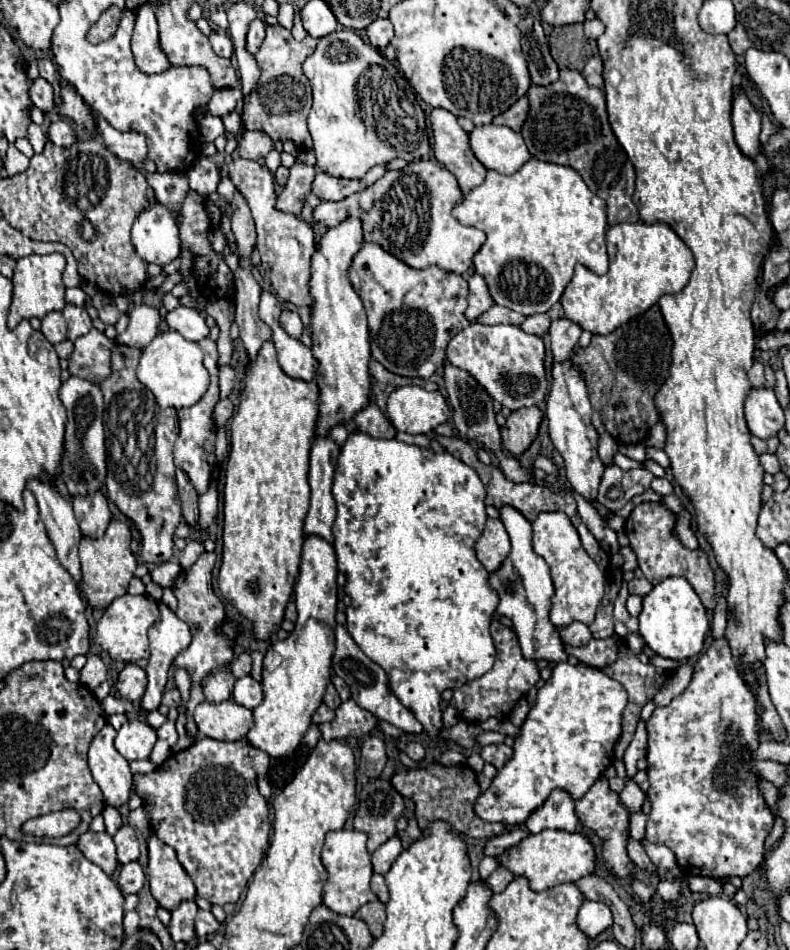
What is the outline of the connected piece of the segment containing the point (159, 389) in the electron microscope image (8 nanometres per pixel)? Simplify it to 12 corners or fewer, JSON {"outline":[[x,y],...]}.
{"outline":[[160,332],[138,380],[160,406],[194,406],[210,376],[196,342]]}

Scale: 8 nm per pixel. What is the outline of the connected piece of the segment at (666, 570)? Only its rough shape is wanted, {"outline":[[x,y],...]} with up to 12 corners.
{"outline":[[644,502],[626,520],[652,584],[686,578],[712,610],[714,574],[702,550],[672,536],[676,516]]}

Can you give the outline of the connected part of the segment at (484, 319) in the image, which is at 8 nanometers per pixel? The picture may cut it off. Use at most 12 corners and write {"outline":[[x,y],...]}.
{"outline":[[492,306],[476,318],[480,324],[524,322],[522,314],[506,306]]}

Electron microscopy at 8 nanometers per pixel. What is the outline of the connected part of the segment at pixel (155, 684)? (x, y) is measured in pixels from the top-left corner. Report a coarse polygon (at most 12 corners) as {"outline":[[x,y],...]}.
{"outline":[[160,604],[162,622],[148,630],[152,656],[140,706],[162,702],[174,660],[192,642],[186,622]]}

